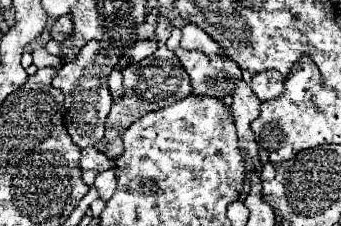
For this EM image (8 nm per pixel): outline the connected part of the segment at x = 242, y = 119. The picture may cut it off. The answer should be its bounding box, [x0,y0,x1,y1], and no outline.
[229,82,263,174]

